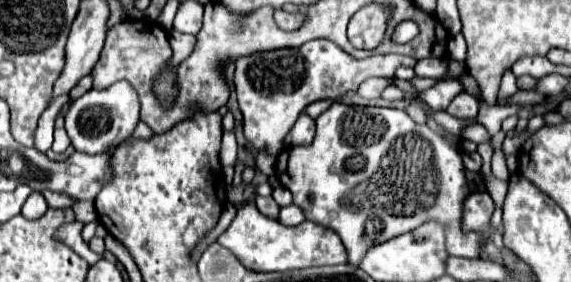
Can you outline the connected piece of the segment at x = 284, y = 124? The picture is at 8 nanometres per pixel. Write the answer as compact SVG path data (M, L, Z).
M315 39L295 49L275 49L243 55L235 61L235 91L243 113L243 133L251 147L267 155L279 155L283 139L295 125L299 113L319 99L337 99L347 91L355 91L371 77L391 77L399 65L415 67L415 57L405 55L373 55L355 59L329 39Z

